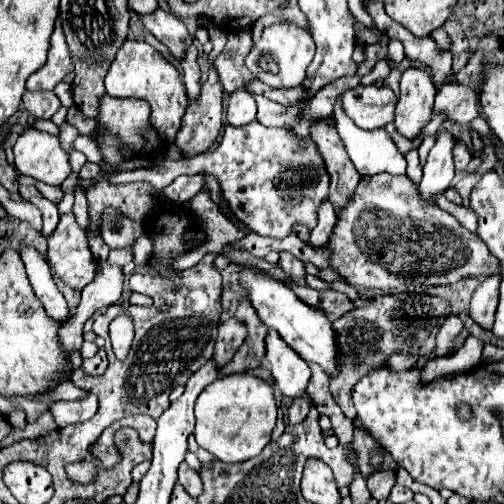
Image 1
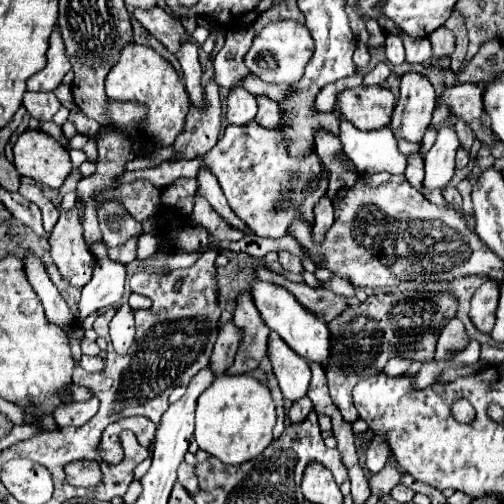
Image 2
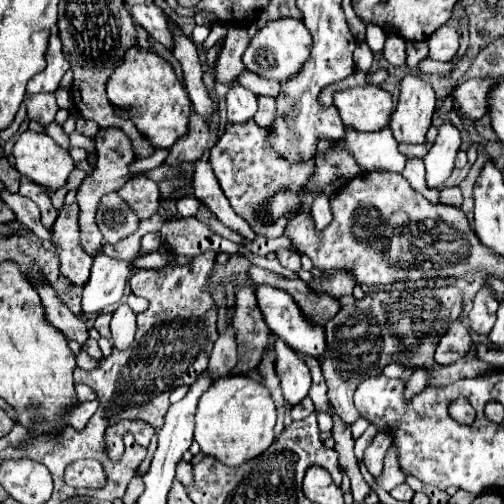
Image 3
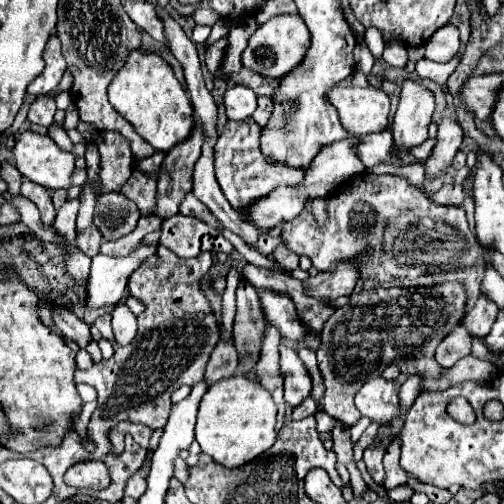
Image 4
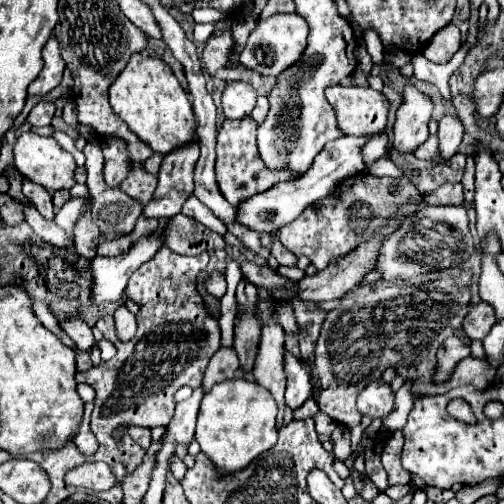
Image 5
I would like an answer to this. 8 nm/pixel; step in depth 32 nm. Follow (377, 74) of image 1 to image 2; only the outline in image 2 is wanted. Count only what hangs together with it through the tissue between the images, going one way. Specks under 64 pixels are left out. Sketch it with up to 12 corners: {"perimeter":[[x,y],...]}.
{"perimeter":[[380,62],[365,75],[367,86],[381,85],[390,74],[389,67]]}

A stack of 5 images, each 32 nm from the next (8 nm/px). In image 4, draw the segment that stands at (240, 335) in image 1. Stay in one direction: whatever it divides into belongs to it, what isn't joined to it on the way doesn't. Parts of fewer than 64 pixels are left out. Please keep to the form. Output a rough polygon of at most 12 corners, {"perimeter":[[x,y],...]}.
{"perimeter":[[220,338],[204,378],[214,384],[238,366],[232,338]]}

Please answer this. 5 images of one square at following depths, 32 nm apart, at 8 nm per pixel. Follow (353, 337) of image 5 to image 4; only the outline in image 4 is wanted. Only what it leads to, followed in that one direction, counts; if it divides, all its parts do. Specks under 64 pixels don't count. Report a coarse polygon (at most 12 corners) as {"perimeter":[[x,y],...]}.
{"perimeter":[[460,282],[364,288],[322,328],[324,410],[346,426],[386,360],[422,390],[488,380],[434,350],[464,316]]}

